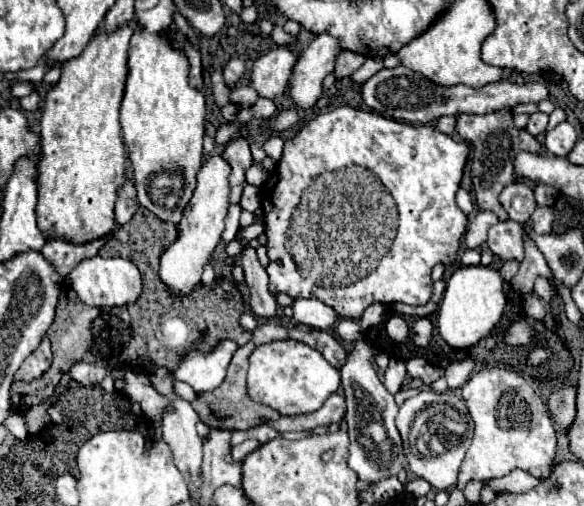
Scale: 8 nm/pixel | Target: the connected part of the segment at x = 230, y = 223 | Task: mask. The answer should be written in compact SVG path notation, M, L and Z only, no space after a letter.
M239 204L230 205L225 219L225 230L222 234L222 239L225 242L231 241L237 234L240 228L240 215L242 208Z

